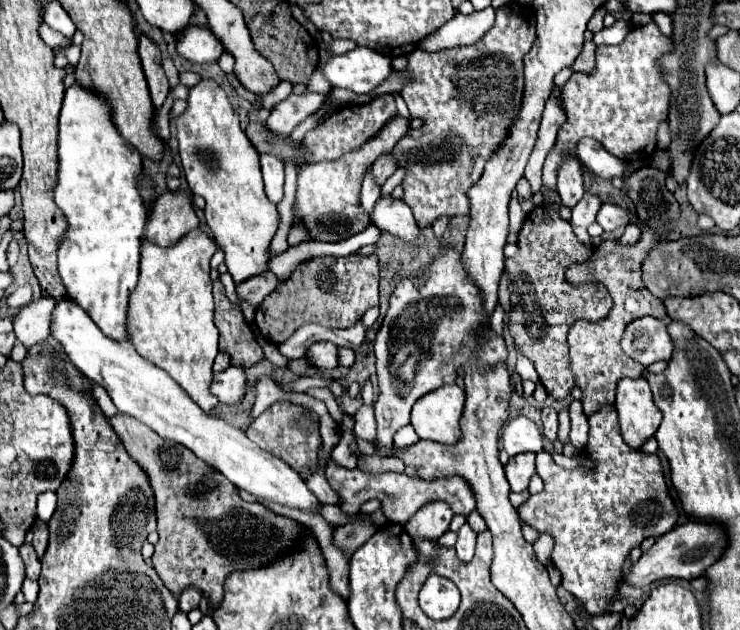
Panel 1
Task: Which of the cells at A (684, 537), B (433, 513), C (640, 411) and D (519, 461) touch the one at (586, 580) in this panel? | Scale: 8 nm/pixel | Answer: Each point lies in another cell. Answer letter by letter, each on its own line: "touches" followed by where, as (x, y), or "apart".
A: touches (666, 532)
B: apart
C: touches (620, 431)
D: touches (535, 463)

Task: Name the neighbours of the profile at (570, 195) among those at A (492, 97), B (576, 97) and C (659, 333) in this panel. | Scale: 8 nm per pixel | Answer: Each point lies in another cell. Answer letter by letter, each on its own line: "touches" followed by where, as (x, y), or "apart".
A: apart
B: touches (580, 169)
C: apart

